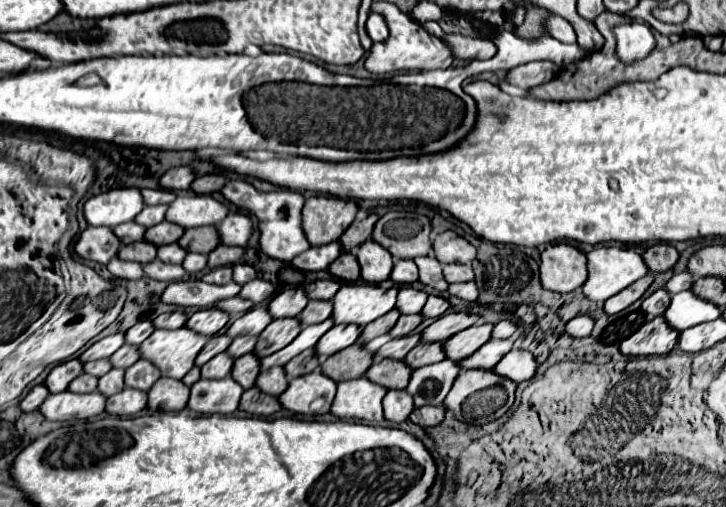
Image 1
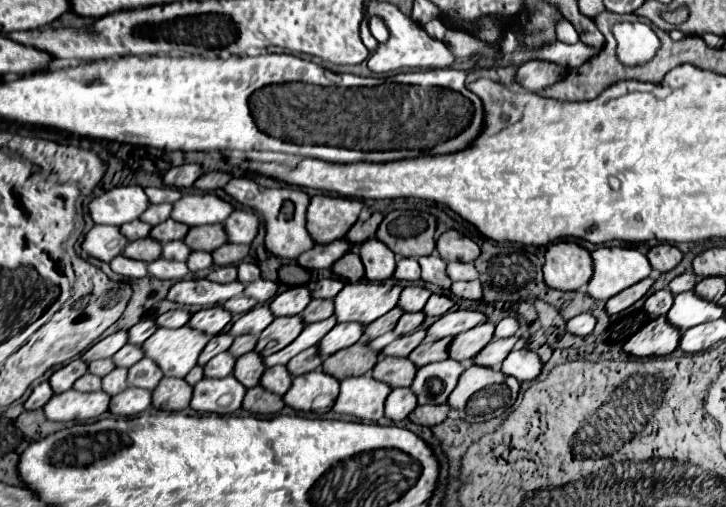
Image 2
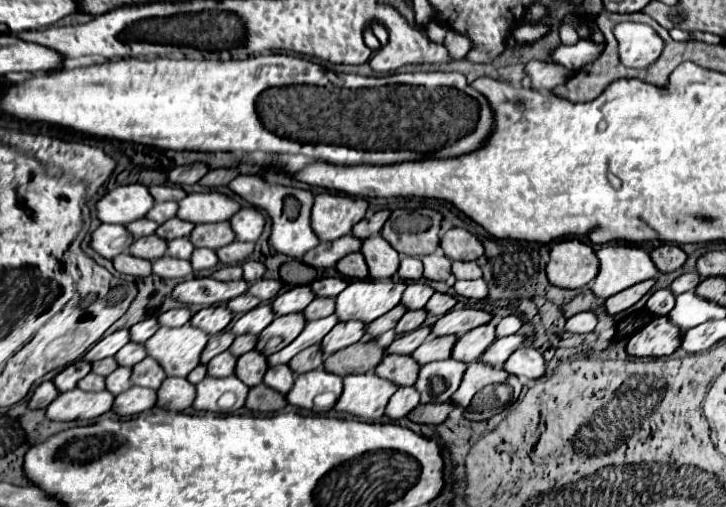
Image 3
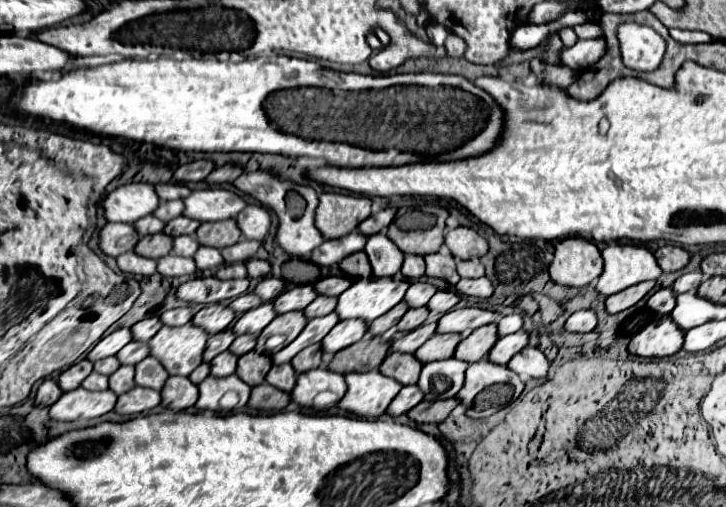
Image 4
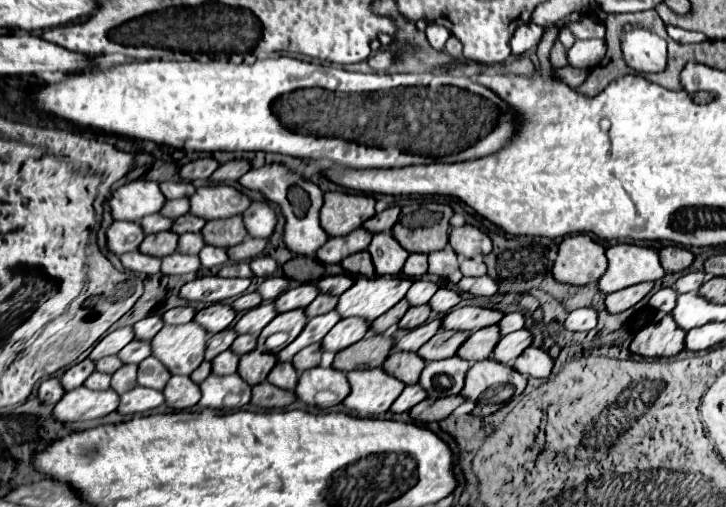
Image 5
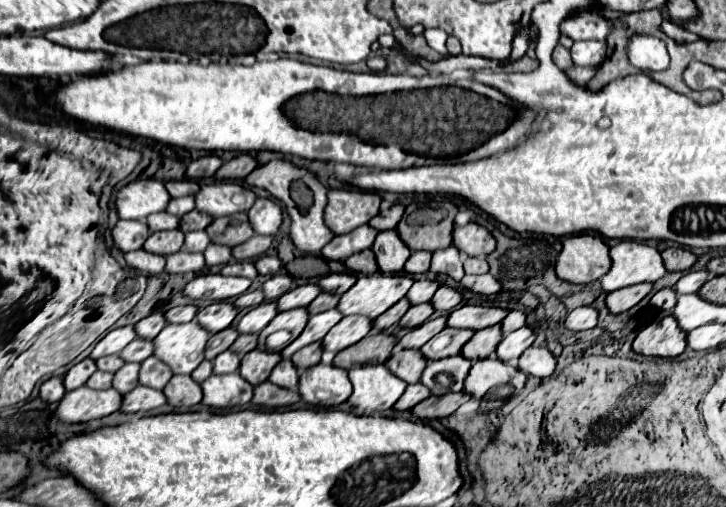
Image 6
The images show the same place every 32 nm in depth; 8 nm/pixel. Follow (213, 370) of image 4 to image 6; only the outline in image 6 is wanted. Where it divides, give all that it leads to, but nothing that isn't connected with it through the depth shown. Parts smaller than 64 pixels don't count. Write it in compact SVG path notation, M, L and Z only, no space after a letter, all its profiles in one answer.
M224 350L222 354L218 354L212 360L212 364L214 364L216 374L232 374L232 372L236 372L240 368L240 356L236 352L232 352L232 350Z

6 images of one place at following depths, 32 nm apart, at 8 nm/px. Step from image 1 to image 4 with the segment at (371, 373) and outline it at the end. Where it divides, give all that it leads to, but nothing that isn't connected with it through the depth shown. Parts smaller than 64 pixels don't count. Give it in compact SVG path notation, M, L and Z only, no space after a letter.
M390 352L380 366L380 372L384 372L384 376L390 376L390 378L394 378L406 386L406 384L418 382L422 366L424 364L420 364L420 360L416 360L414 354Z

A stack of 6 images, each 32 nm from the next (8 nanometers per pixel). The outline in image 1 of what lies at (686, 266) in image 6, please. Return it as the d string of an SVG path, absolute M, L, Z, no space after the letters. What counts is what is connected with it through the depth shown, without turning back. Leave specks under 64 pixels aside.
M656 244L650 246L642 256L652 272L666 272L678 262L680 252L670 244Z

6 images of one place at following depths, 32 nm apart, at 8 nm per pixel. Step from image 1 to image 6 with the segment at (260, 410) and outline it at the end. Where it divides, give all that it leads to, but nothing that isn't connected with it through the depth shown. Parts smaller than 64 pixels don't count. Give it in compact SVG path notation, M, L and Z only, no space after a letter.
M264 382L254 386L254 398L252 402L258 406L268 406L268 408L280 408L280 406L290 406L300 400L300 394L296 390L288 388L278 388L272 382Z

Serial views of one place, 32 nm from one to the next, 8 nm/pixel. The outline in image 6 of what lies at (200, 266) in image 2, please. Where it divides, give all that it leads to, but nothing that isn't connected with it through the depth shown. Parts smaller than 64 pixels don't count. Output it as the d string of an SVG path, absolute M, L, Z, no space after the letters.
M210 244L204 250L204 256L208 260L208 266L216 266L216 264L228 264L234 260L232 256L232 248L230 246L222 246L222 244Z

